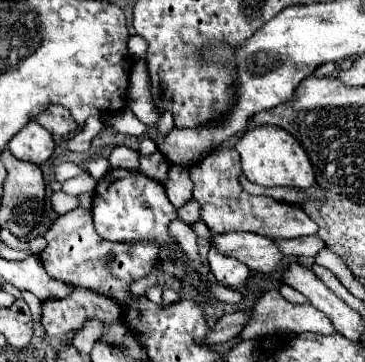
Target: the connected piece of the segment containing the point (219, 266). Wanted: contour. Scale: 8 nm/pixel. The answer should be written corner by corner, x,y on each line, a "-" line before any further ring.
210,247
208,263
210,263
210,269
220,285
236,289
236,291
246,287
248,277
250,277
250,269
244,263
222,255
216,247

